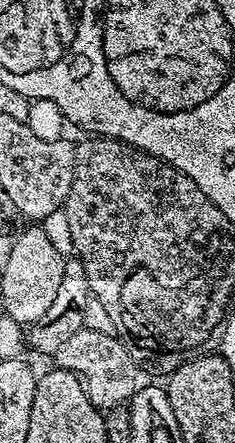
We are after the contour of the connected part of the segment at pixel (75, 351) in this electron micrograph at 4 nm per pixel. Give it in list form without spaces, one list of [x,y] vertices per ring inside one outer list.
[[[80,330],[71,336],[71,340],[64,342],[63,348],[57,350],[55,361],[56,369],[66,370],[80,378],[96,410],[104,412],[126,405],[139,389],[139,363],[120,337],[112,338],[98,330]]]

